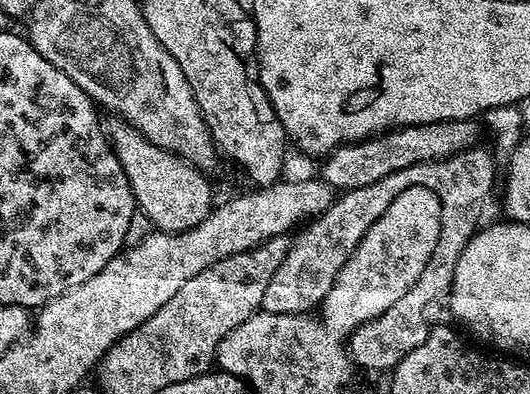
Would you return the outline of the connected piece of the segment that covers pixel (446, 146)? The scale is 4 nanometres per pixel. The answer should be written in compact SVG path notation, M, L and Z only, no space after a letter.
M476 119L444 120L394 128L379 136L360 140L357 144L343 144L330 152L324 157L322 164L325 165L322 166L319 176L334 190L371 186L371 182L379 182L379 178L387 178L387 174L395 174L395 170L407 170L407 166L423 162L446 160L467 148L476 147L481 132L483 133L482 125Z

